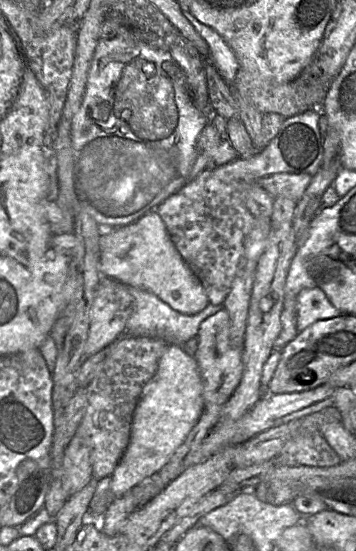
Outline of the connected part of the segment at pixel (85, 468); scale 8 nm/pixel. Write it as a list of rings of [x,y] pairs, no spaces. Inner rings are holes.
[[[75,433],[65,448],[62,468],[54,471],[43,508],[55,521],[66,501],[82,490],[92,478],[89,448],[83,438]]]

